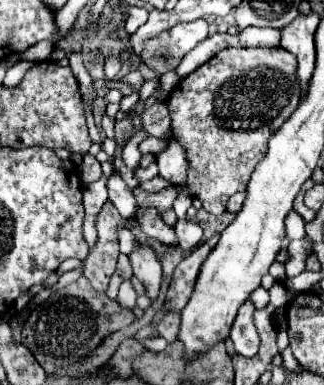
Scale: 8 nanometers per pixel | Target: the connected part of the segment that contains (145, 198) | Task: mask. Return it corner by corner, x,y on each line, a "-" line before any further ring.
137,187
135,191
135,199
139,203
139,207
155,207
157,211
165,211
169,207
173,207
173,201
175,197
179,195
181,191
177,187
169,187
169,189
163,189
159,193
145,193
141,187

